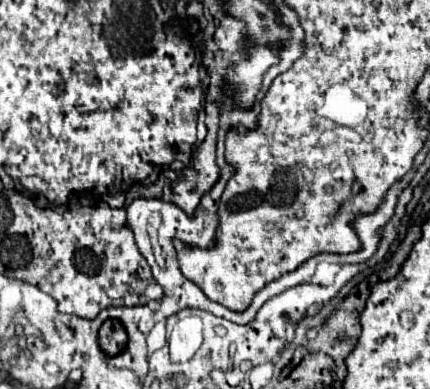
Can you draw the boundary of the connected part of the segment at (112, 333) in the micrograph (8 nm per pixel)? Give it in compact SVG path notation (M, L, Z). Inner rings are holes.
M108 319L102 327L100 327L100 349L114 357L118 353L124 351L126 347L126 341L128 341L128 335L124 331L124 325L118 321L118 319Z

